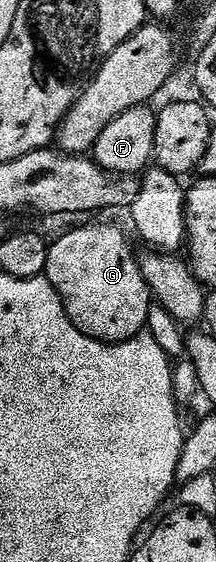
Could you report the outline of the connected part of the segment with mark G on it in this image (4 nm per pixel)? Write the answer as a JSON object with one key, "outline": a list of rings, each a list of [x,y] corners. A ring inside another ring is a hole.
{"outline":[[[98,222],[95,226],[82,226],[79,230],[70,230],[49,243],[45,278],[56,288],[72,324],[80,328],[89,338],[101,342],[127,342],[147,329],[146,321],[150,318],[152,295],[150,286],[144,280],[139,255],[134,255],[126,234],[118,226],[109,226]]]}

